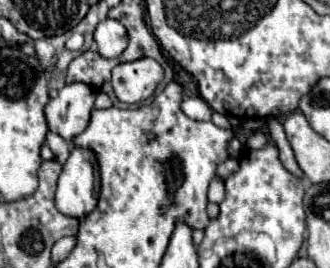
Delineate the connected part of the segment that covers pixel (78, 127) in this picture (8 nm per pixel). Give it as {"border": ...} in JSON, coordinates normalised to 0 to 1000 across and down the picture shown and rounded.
{"border":[[[212,310],[139,392],[145,481],[194,511],[206,534],[242,504],[273,451],[285,407],[285,347],[267,317]]]}

